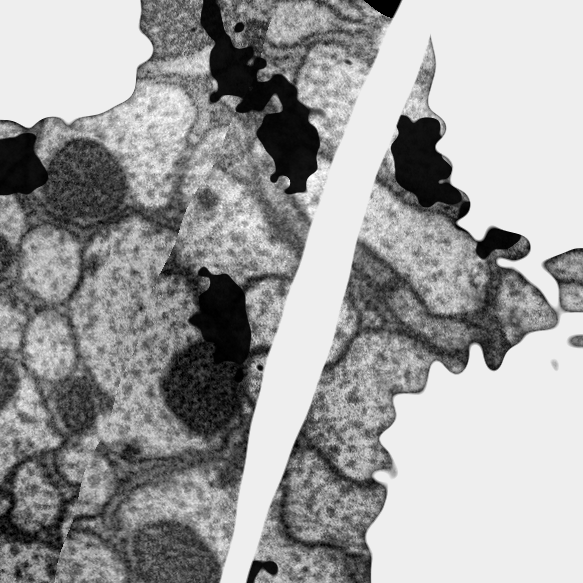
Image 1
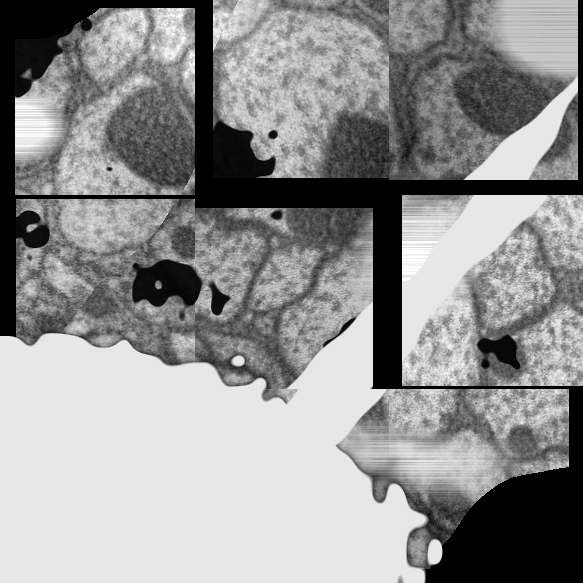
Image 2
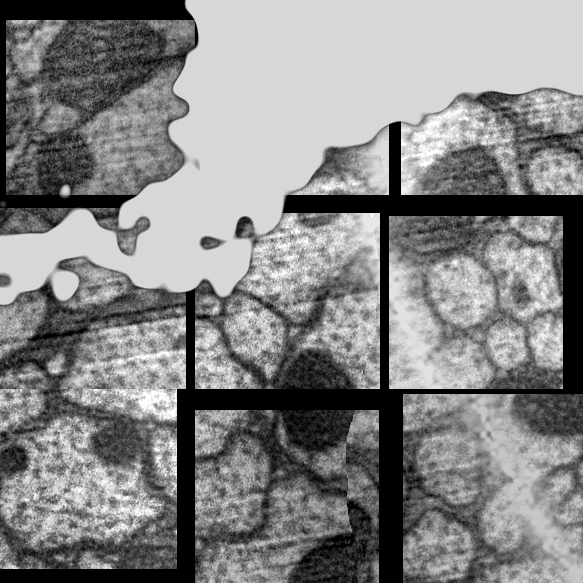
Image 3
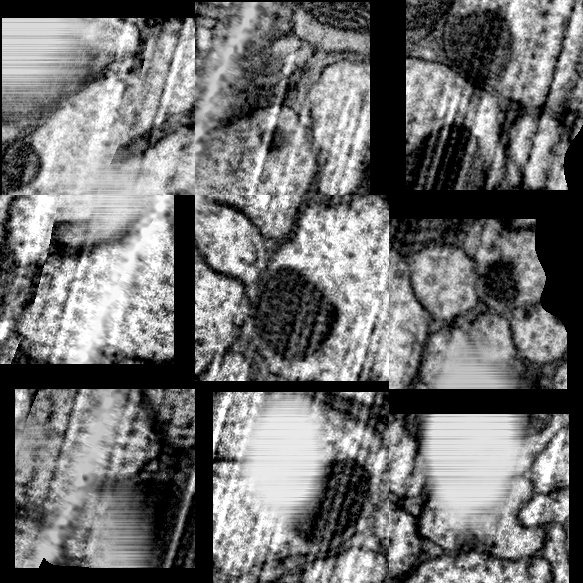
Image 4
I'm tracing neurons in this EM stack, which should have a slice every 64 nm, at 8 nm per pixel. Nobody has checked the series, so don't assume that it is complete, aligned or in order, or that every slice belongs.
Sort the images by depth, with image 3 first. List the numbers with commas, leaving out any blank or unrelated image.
3, 2, 4, 1

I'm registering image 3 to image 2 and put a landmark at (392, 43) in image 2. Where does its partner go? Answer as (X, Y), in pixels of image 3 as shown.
(432, 445)

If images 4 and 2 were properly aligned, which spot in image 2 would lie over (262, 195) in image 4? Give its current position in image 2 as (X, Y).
(228, 263)

